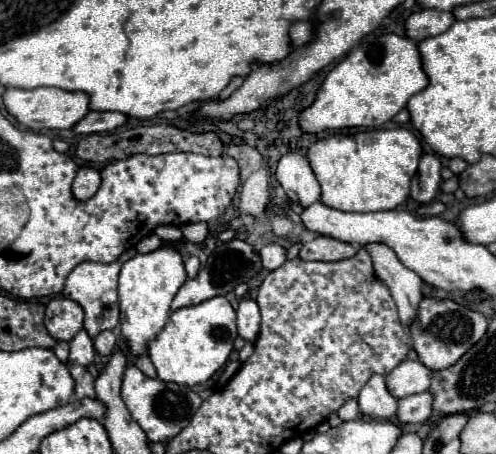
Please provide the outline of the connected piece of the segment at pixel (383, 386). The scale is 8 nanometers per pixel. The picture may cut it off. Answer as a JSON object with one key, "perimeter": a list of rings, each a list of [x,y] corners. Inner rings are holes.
{"perimeter":[[[373,375],[359,393],[359,411],[363,415],[389,419],[397,411],[397,399],[389,393],[385,375]]]}

